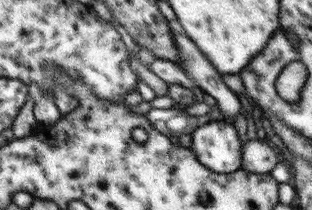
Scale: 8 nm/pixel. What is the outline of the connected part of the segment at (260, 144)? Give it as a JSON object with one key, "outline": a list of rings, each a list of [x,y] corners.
{"outline":[[[244,140],[242,145],[242,169],[248,173],[270,173],[281,157],[281,152],[267,140]]]}

